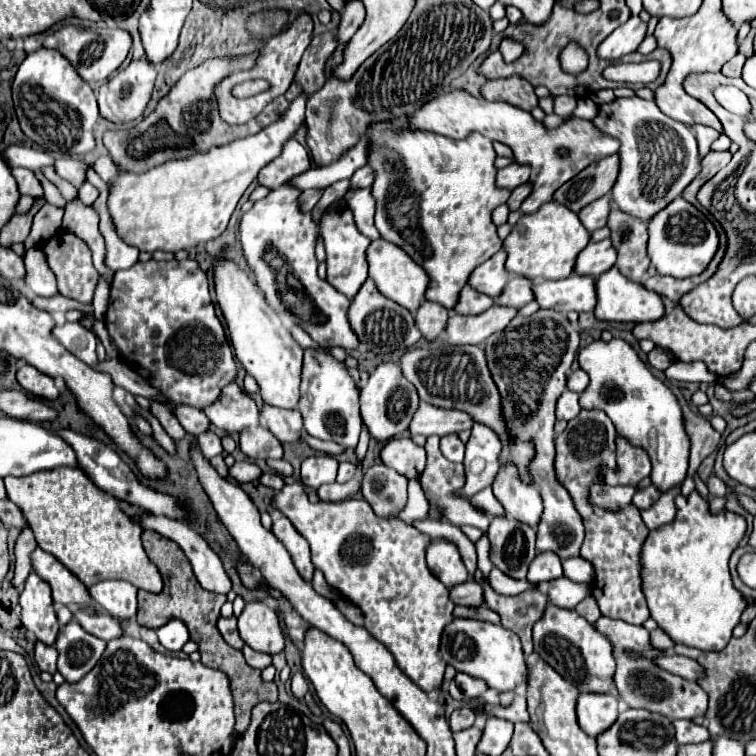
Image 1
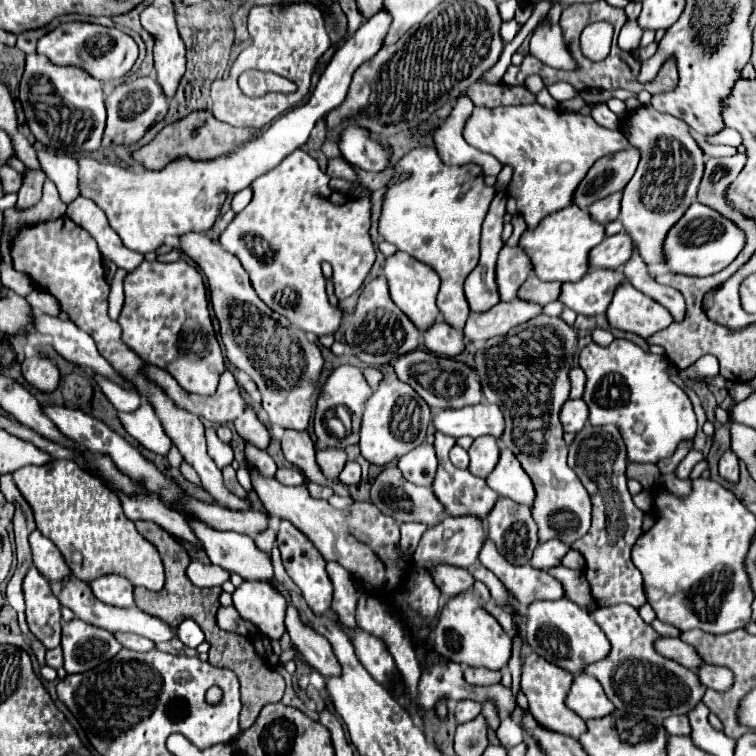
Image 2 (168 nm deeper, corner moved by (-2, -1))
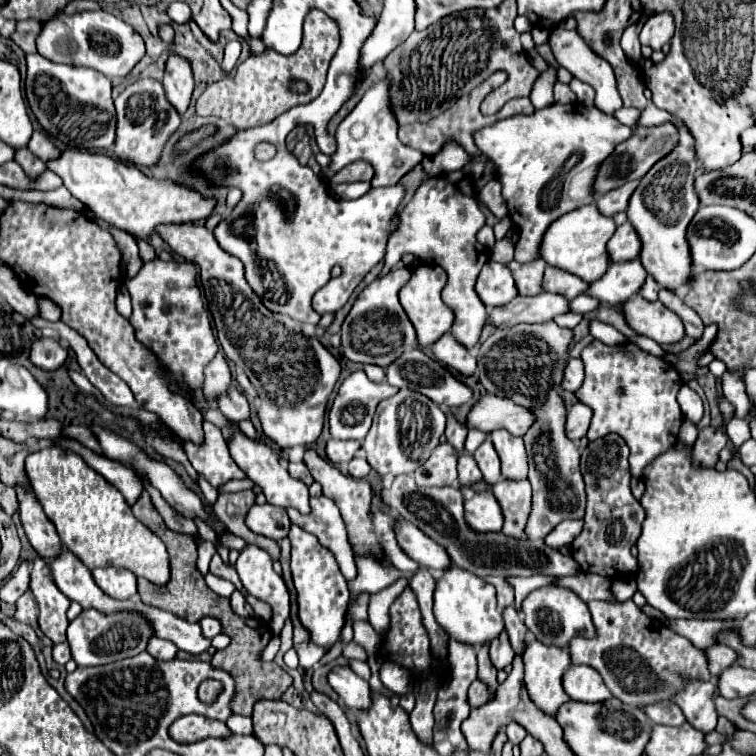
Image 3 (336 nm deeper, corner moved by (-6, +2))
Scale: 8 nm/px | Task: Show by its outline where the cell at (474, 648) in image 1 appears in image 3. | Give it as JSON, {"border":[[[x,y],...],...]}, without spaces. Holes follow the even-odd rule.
{"border":[[[453,565],[447,567],[443,575],[437,579],[435,617],[451,639],[471,643],[475,647],[483,645],[483,641],[493,641],[503,631],[503,619],[497,609],[495,589],[489,583],[485,583],[485,579],[479,579],[473,573]]]}

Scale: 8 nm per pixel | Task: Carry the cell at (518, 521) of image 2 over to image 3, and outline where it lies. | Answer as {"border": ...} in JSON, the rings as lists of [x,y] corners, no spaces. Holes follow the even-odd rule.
{"border":[[[501,479],[491,489],[505,515],[503,533],[507,533],[509,537],[525,537],[523,525],[527,521],[527,513],[529,513],[529,505],[531,505],[529,481],[527,479],[521,479],[521,481]]]}

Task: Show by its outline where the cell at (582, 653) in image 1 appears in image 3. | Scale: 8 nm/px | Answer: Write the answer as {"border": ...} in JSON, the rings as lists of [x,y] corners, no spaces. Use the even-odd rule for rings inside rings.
{"border":[[[539,587],[539,589],[531,591],[521,603],[521,613],[523,613],[525,625],[535,635],[535,639],[539,639],[547,645],[553,643],[557,647],[567,647],[571,637],[575,637],[575,635],[595,637],[587,605],[581,601],[581,597],[575,591],[571,591],[567,587]]]}

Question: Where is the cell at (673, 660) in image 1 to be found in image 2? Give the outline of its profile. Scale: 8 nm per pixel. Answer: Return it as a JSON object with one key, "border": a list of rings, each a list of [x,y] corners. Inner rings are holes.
{"border":[[[703,664],[697,672],[697,678],[703,686],[707,688],[713,688],[713,690],[719,690],[719,692],[725,692],[727,688],[731,688],[731,670],[723,668],[723,666],[711,666],[711,664]]]}

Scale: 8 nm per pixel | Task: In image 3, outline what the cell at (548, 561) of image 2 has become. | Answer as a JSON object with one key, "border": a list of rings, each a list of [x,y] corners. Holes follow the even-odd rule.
{"border":[[[565,519],[563,523],[559,523],[545,539],[547,539],[547,545],[551,545],[553,549],[561,549],[563,545],[571,543],[577,533],[583,529],[583,519]]]}

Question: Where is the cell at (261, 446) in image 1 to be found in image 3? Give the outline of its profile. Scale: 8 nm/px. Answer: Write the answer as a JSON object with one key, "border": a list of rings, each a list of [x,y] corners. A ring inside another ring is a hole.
{"border":[[[231,387],[225,393],[221,393],[217,397],[217,407],[229,421],[237,423],[241,419],[249,419],[249,403],[237,387]]]}

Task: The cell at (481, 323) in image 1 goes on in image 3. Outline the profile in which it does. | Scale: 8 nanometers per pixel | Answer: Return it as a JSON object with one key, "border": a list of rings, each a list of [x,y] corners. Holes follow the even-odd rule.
{"border":[[[539,293],[535,297],[517,295],[511,303],[493,309],[489,321],[497,327],[511,327],[517,323],[545,323],[557,315],[569,313],[569,299],[555,293]]]}

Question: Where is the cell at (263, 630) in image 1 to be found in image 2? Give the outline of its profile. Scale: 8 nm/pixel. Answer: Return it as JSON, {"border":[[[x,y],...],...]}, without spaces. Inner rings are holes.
{"border":[[[243,582],[241,588],[233,592],[233,604],[239,616],[251,622],[265,638],[281,640],[285,634],[283,596],[275,596],[275,588],[269,584]]]}

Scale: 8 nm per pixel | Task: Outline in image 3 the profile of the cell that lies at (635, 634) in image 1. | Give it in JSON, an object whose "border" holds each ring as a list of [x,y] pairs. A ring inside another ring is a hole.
{"border":[[[713,645],[711,649],[705,651],[707,657],[711,657],[711,683],[717,687],[719,675],[727,669],[733,667],[737,663],[737,651],[727,647],[727,645]]]}

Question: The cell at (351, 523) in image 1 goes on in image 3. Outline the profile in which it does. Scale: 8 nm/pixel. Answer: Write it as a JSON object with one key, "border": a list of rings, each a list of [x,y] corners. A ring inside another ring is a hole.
{"border":[[[235,431],[229,439],[227,439],[227,445],[229,445],[229,453],[231,457],[237,461],[237,465],[247,473],[247,477],[251,481],[255,481],[265,497],[267,497],[267,503],[271,505],[277,505],[277,507],[295,507],[299,509],[301,513],[309,513],[309,493],[307,493],[307,485],[299,479],[293,479],[289,475],[289,471],[281,465],[279,461],[279,455],[267,445],[267,443],[261,443],[261,441],[253,441],[249,439],[245,433],[241,431]]]}

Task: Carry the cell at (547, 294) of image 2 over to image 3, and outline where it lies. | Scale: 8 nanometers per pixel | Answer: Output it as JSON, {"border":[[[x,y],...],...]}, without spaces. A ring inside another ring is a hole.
{"border":[[[547,267],[545,269],[543,285],[545,285],[545,291],[549,291],[549,293],[563,293],[565,297],[571,297],[571,299],[575,299],[577,295],[585,293],[587,287],[589,287],[587,281],[579,279],[573,273],[557,269],[557,267]]]}

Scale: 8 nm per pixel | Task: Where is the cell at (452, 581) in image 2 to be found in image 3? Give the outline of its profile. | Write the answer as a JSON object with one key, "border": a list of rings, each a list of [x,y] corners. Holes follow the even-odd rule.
{"border":[[[405,519],[395,521],[395,537],[399,547],[421,567],[433,567],[433,569],[447,569],[451,561],[447,559],[447,553],[443,553],[443,547],[431,541],[425,533],[421,533],[415,525],[407,523]]]}

